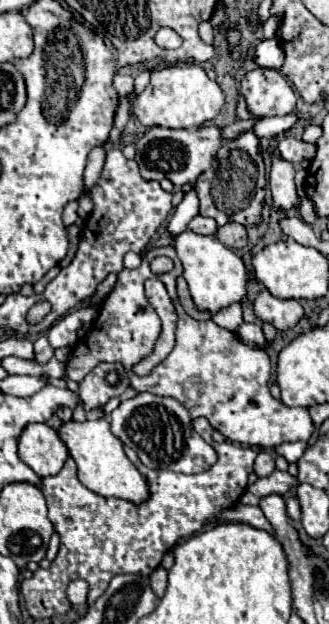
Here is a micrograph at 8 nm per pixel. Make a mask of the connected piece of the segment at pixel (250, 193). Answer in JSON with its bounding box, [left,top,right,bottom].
[194,132,266,226]

